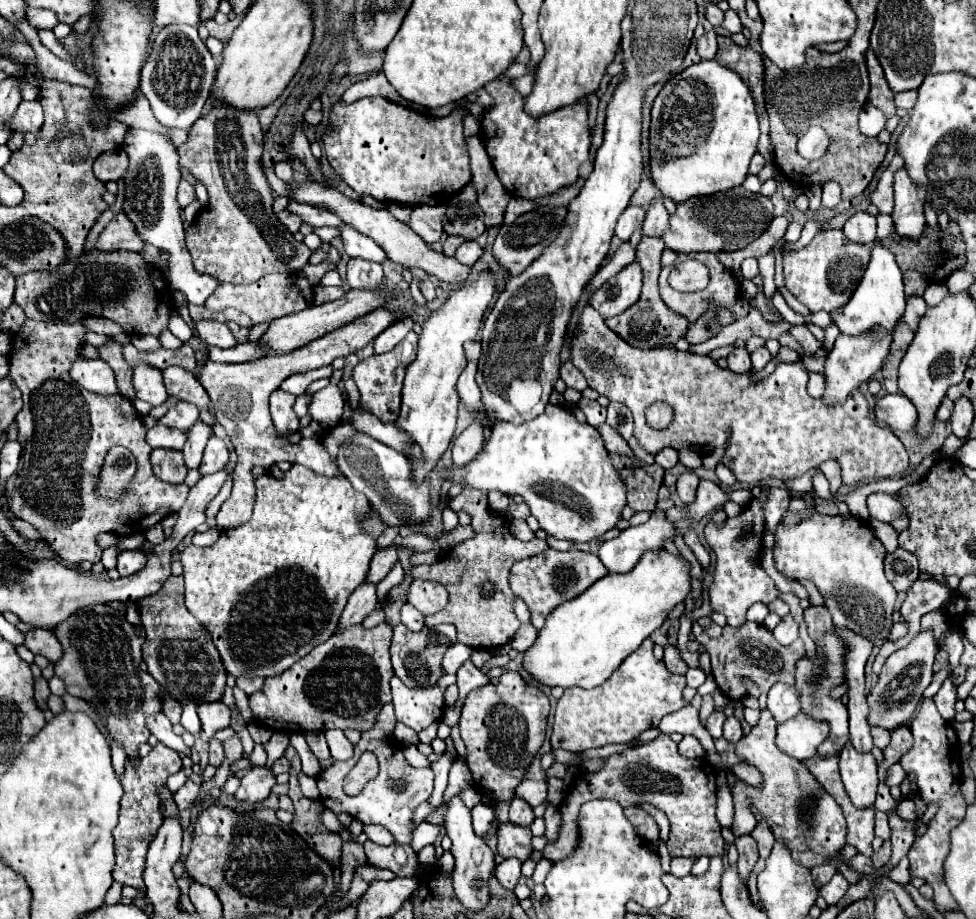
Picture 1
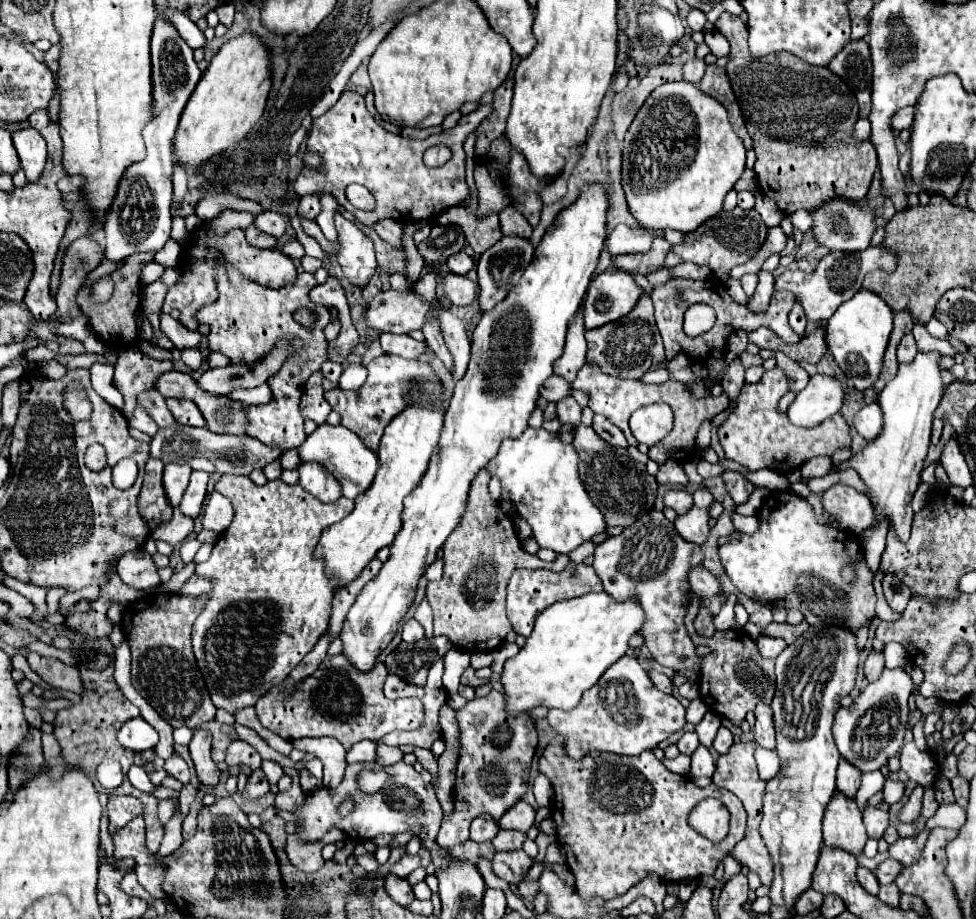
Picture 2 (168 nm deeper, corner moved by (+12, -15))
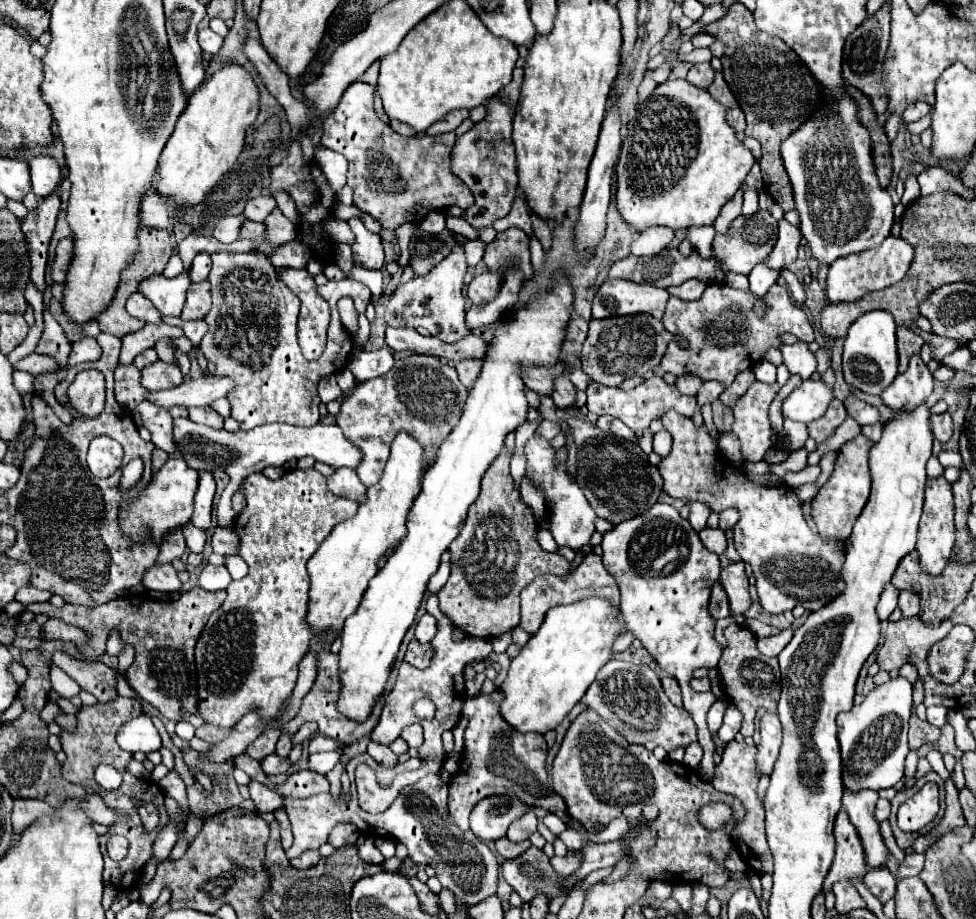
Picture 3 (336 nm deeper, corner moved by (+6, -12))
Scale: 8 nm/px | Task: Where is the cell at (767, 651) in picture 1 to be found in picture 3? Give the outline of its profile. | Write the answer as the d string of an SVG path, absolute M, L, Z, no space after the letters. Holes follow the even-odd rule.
M730 624L724 628L724 636L728 640L726 650L718 662L718 672L722 678L722 688L726 700L734 704L742 712L742 736L754 734L754 718L756 710L764 706L766 710L776 710L776 702L780 698L780 666L776 658L766 658L756 648L756 636L740 624Z

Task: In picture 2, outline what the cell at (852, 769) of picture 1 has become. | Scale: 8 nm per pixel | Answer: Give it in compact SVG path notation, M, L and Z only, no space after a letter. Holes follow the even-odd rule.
M836 793L824 815L824 843L828 847L840 847L854 857L862 855L864 843L868 839L866 827L862 823L862 813L856 803L848 797Z

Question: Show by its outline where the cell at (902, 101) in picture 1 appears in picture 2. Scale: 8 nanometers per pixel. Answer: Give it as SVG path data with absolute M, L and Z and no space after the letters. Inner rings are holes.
M904 107L904 109L900 109L900 111L892 117L892 127L894 127L894 131L910 129L910 127L912 127L912 119L914 119L914 113L916 113L914 107Z

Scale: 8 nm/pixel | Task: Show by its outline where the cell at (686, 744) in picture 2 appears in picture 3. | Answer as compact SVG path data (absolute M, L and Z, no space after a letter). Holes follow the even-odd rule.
M692 742L690 746L686 746L684 764L686 764L688 768L692 768L692 770L698 770L698 764L700 764L700 760L702 760L702 754L704 754L704 750L702 750L700 742Z

